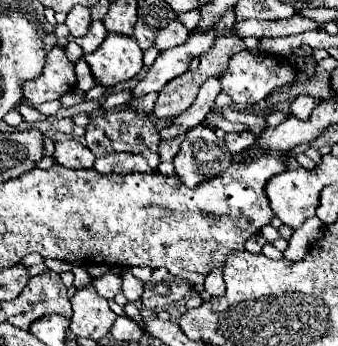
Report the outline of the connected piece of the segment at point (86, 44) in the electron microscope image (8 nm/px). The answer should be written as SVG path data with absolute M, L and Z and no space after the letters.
M92 21L88 33L82 39L76 39L76 43L82 47L84 53L92 53L92 51L96 51L102 45L104 37L106 37L104 23L102 21Z

